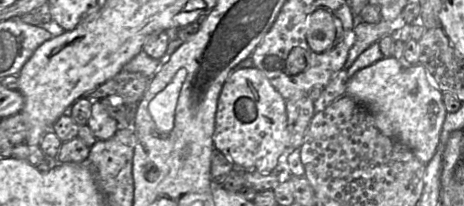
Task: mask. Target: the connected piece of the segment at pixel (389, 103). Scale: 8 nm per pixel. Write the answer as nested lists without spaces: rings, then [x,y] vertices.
[[[393,57],[383,58],[351,77],[345,95],[370,112],[376,127],[384,136],[405,145],[423,164],[428,164],[434,157],[448,112],[443,102],[442,91],[422,65],[412,65],[406,60],[397,60]]]

